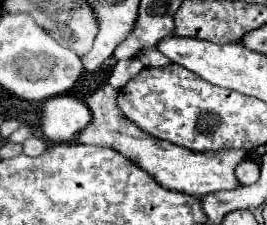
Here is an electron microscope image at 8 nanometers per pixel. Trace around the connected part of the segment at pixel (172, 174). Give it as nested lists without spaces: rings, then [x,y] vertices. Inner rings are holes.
[[[109,84],[101,86],[89,100],[87,106],[93,114],[91,124],[79,134],[81,144],[97,144],[97,146],[109,146],[121,152],[123,156],[131,158],[135,164],[139,164],[145,172],[149,172],[161,186],[177,192],[191,194],[195,198],[203,198],[205,194],[219,192],[219,190],[233,190],[239,186],[239,180],[235,176],[237,164],[247,156],[245,150],[217,150],[217,152],[191,152],[181,146],[173,146],[171,142],[163,142],[159,138],[153,138],[149,134],[143,134],[137,126],[129,124],[119,112],[119,106],[115,104],[117,90],[113,90]]]

